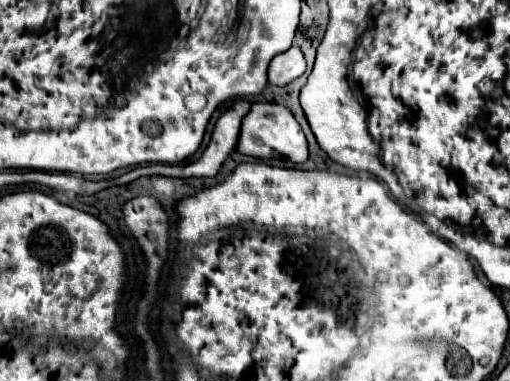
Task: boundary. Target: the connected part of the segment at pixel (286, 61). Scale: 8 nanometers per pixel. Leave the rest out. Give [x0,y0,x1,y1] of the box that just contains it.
[269,46,305,86]

